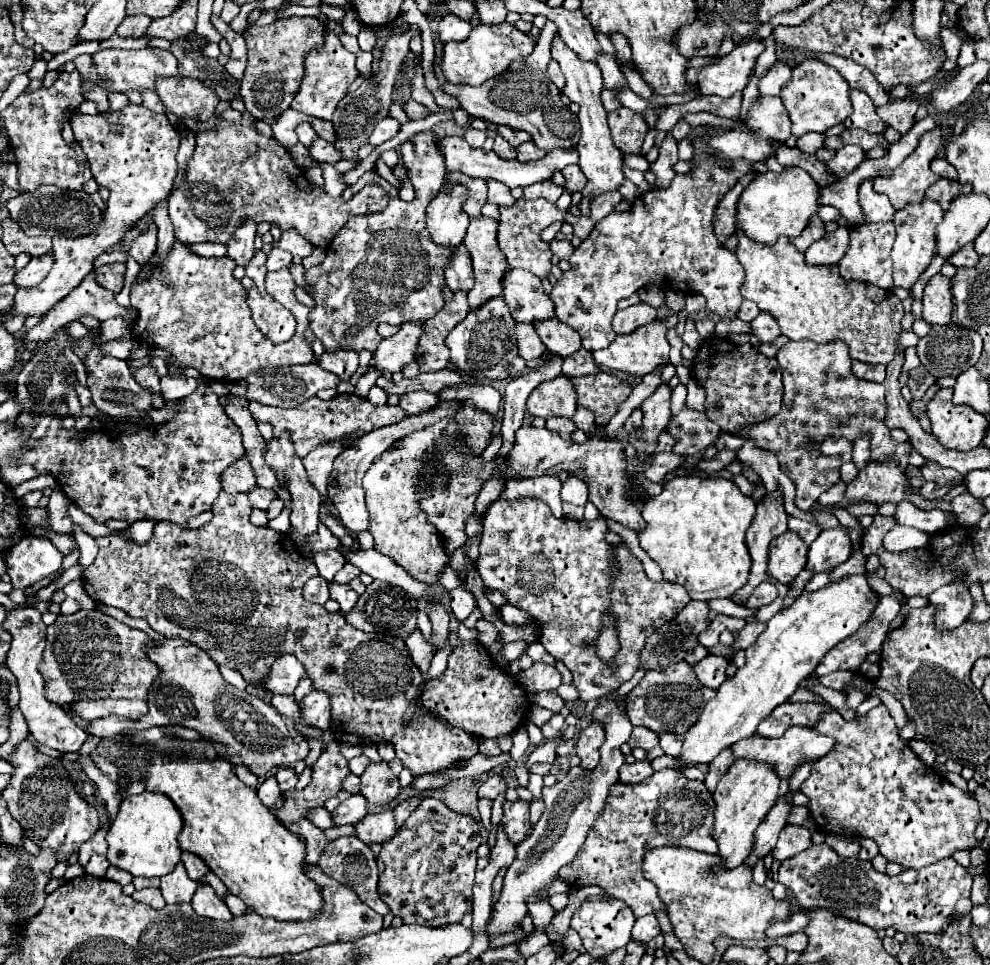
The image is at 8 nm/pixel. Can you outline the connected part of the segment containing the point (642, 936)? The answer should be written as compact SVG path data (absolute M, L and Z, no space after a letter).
M644 915L638 917L632 929L632 939L640 941L640 943L648 943L652 937L656 937L660 933L660 925L656 921L654 915Z

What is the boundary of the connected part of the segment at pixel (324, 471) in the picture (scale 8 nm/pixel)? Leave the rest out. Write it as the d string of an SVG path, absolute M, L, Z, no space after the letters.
M342 439L340 443L322 443L314 451L310 451L302 461L308 473L308 481L320 491L320 495L326 495L326 481L328 473L332 471L332 461L350 445L348 439Z

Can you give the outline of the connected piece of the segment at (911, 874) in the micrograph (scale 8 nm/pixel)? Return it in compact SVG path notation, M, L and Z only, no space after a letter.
M822 843L808 847L808 851L792 859L784 859L778 881L792 891L802 907L826 907L836 915L860 921L876 931L894 927L904 935L938 933L950 925L954 911L968 913L972 909L972 875L954 859L942 859L918 871L906 869L890 877L878 873L870 861L860 861L858 857L842 859L834 849Z

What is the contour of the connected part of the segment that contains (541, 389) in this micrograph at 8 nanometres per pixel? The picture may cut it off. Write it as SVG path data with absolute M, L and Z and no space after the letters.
M566 375L540 383L528 397L526 409L532 417L572 417L576 411L576 391Z

